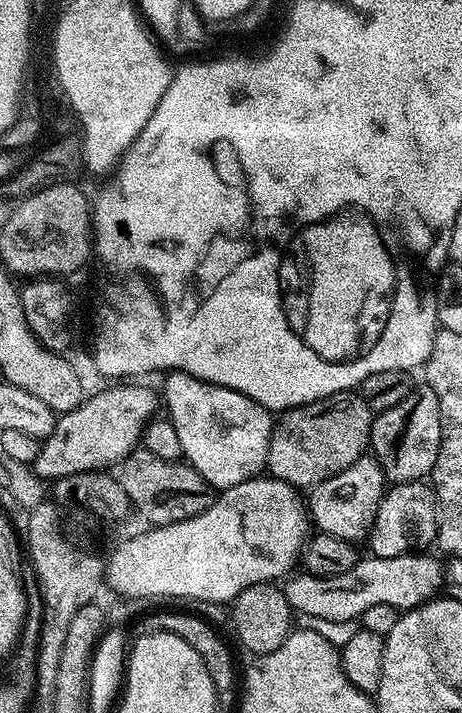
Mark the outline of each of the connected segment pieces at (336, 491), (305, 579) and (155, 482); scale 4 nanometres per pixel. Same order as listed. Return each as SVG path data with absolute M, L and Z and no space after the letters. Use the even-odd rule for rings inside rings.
M365 454L346 466L346 470L334 474L334 478L326 478L326 482L311 489L309 496L312 497L307 497L306 508L310 513L311 523L319 531L343 540L367 541L385 491L386 481L382 466L375 456Z
M409 554L394 558L369 555L368 560L357 559L354 567L346 570L346 574L293 575L287 581L289 584L283 585L283 590L293 613L303 617L326 618L329 622L359 621L361 614L369 606L379 606L381 602L385 606L394 606L397 610L417 608L420 604L428 603L445 587L445 565L439 564L432 556L424 555L428 554Z
M138 446L120 461L118 479L122 490L129 495L133 509L137 513L140 511L152 526L194 518L205 512L214 499L214 490L191 464L180 460L163 460L158 458L158 454L150 454L150 450L143 446Z

